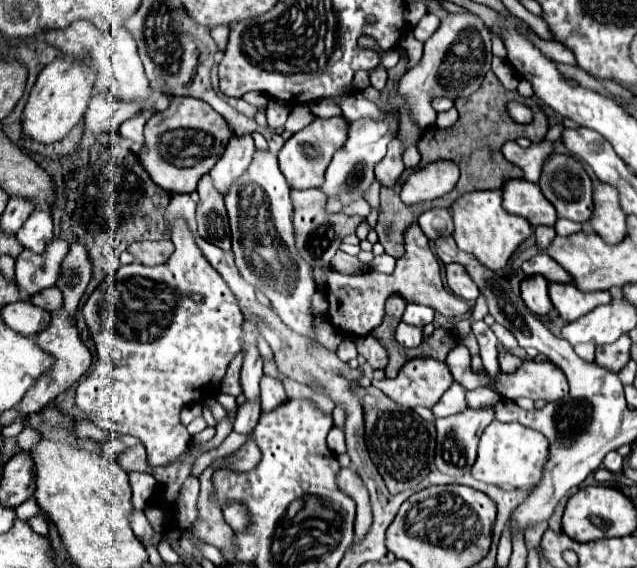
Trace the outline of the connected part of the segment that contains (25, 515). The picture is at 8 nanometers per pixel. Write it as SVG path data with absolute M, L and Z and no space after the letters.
M34 497L25 501L22 505L16 508L17 517L21 520L28 521L31 517L39 514L40 508Z

